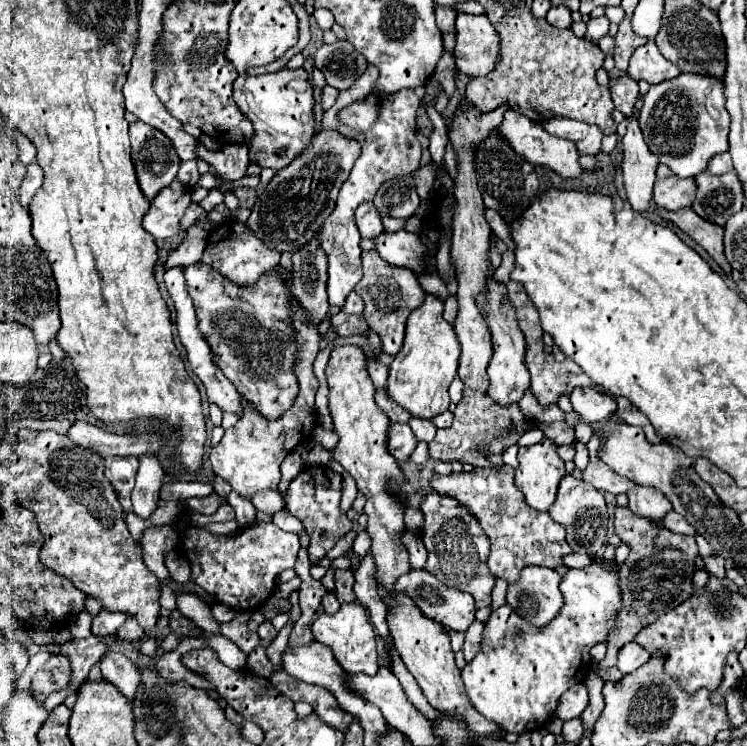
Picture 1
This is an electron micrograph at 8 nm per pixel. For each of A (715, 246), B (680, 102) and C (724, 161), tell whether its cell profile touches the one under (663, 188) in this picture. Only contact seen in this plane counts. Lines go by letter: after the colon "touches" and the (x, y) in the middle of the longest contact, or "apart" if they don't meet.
A: touches (672, 210)
B: touches (675, 173)
C: apart

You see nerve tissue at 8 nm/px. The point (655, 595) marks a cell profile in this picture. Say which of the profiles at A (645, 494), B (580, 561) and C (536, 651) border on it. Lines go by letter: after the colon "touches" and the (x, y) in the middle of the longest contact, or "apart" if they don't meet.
A: touches (636, 514)
B: apart
C: touches (620, 595)

